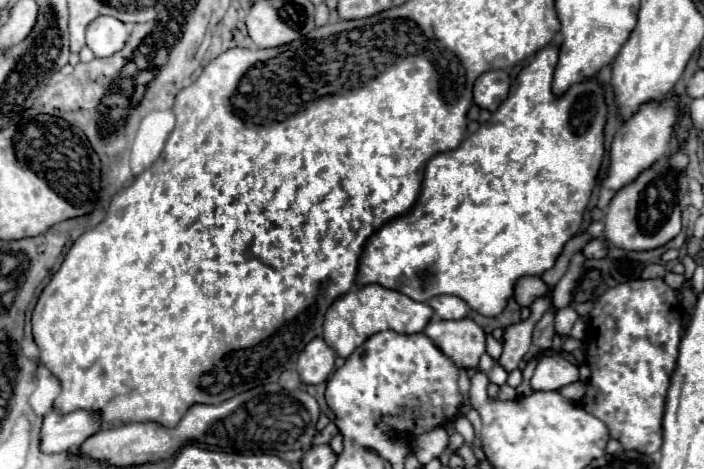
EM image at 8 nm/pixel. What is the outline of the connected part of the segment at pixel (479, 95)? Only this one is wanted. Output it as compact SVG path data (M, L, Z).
M505 71L483 73L473 87L473 101L487 111L495 111L509 93L509 75Z

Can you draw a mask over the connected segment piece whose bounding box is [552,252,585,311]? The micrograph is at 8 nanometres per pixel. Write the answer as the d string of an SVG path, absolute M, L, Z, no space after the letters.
M582 252L576 253L570 261L565 275L557 283L554 289L554 299L552 300L552 310L556 311L568 306L572 299L578 277L582 274L585 257Z

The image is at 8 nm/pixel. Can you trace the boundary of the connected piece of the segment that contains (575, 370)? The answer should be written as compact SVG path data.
M543 357L531 377L533 391L559 391L565 385L579 381L579 367L563 357Z

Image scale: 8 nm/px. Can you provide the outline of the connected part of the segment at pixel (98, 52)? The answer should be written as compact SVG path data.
M101 15L87 27L87 47L95 53L95 57L111 57L125 47L129 35L131 31L127 23Z

